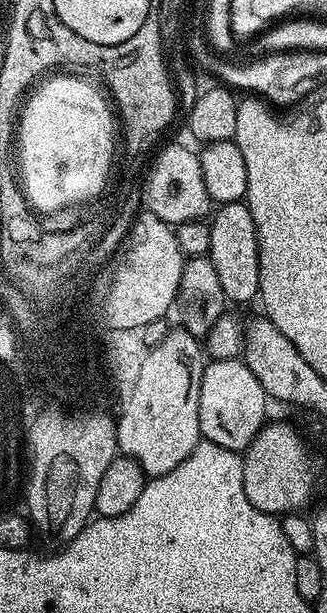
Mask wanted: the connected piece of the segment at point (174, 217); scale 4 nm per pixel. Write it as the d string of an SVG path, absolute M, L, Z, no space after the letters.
M170 143L154 159L154 168L146 179L146 204L145 206L156 217L160 217L165 223L177 225L179 223L194 223L197 219L206 219L212 211L212 200L205 185L202 161L197 150L189 151L178 143Z

